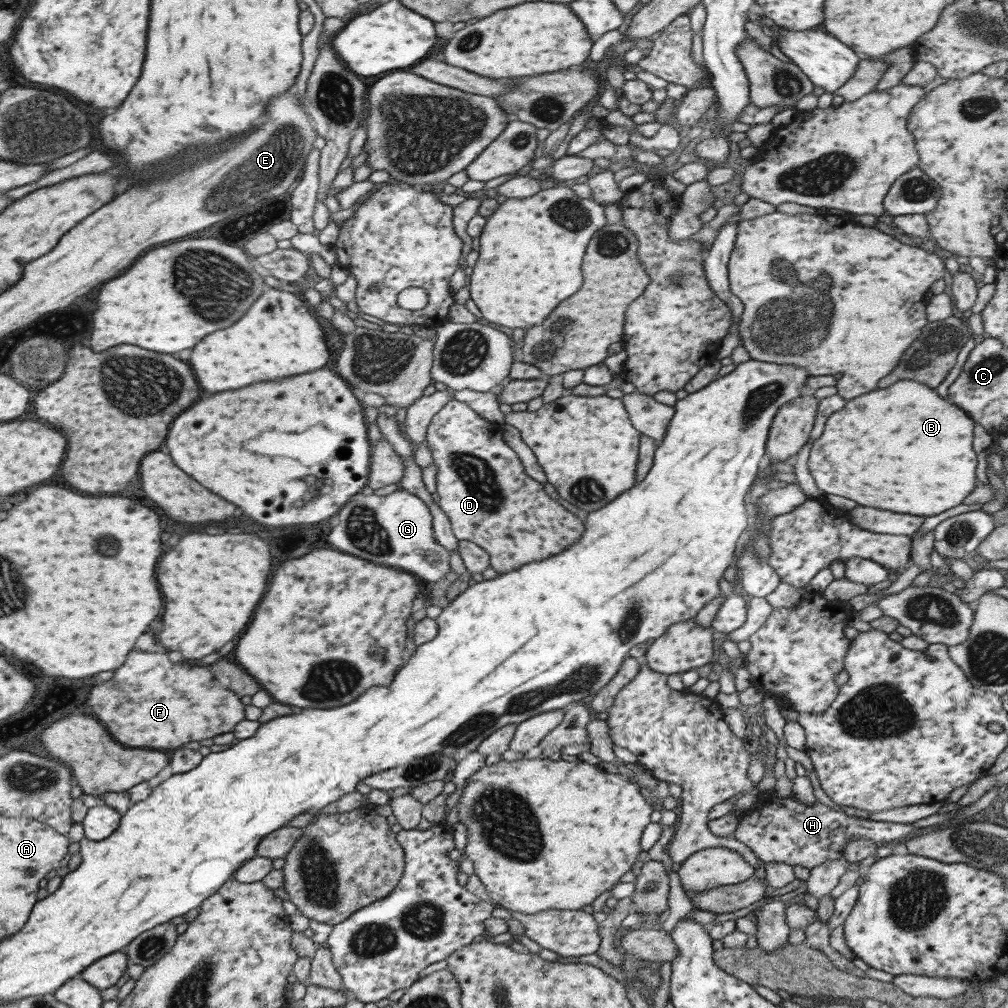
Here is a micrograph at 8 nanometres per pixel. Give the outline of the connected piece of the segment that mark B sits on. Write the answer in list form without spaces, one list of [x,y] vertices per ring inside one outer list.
[[[899,380],[889,388],[847,400],[839,412],[827,418],[824,426],[823,434],[812,442],[807,456],[807,470],[821,495],[837,494],[859,506],[889,508],[891,512],[925,518],[961,504],[977,484],[977,456],[971,448],[974,422],[963,410],[919,382]]]

